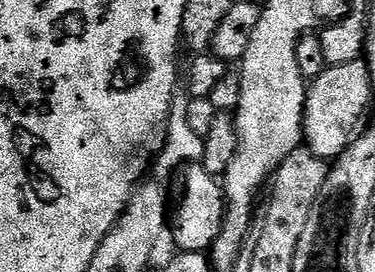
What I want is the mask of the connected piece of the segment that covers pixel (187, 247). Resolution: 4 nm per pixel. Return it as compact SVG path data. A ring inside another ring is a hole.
M201 163L183 165L169 178L169 237L175 240L175 249L180 253L207 253L219 238L223 218L227 216L227 198L223 195L220 178L214 177Z

